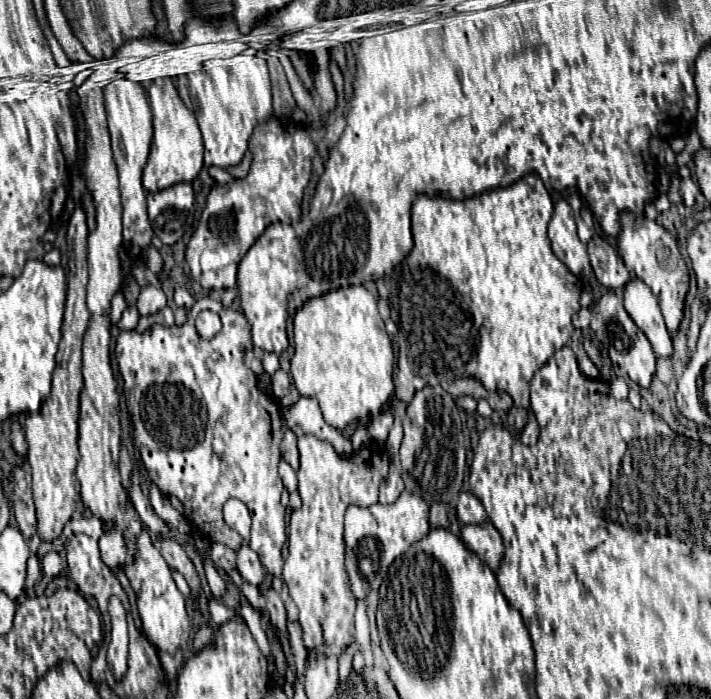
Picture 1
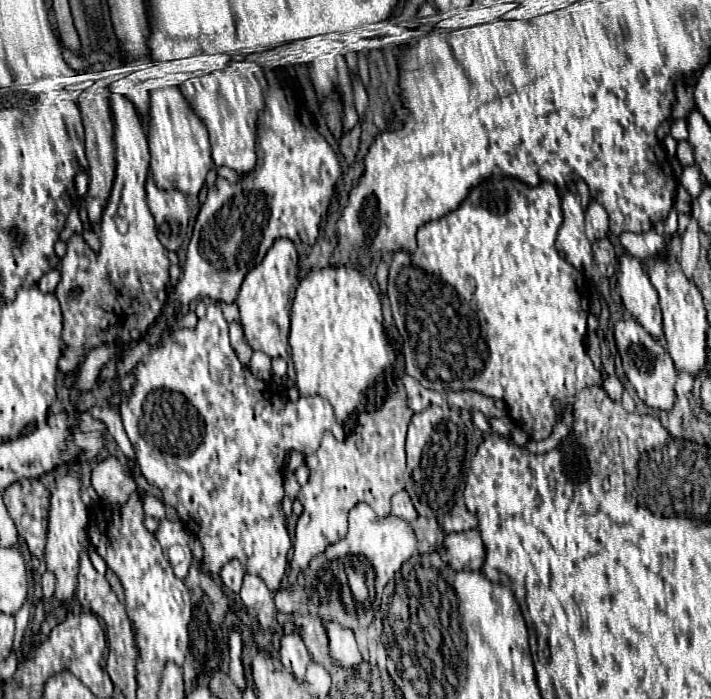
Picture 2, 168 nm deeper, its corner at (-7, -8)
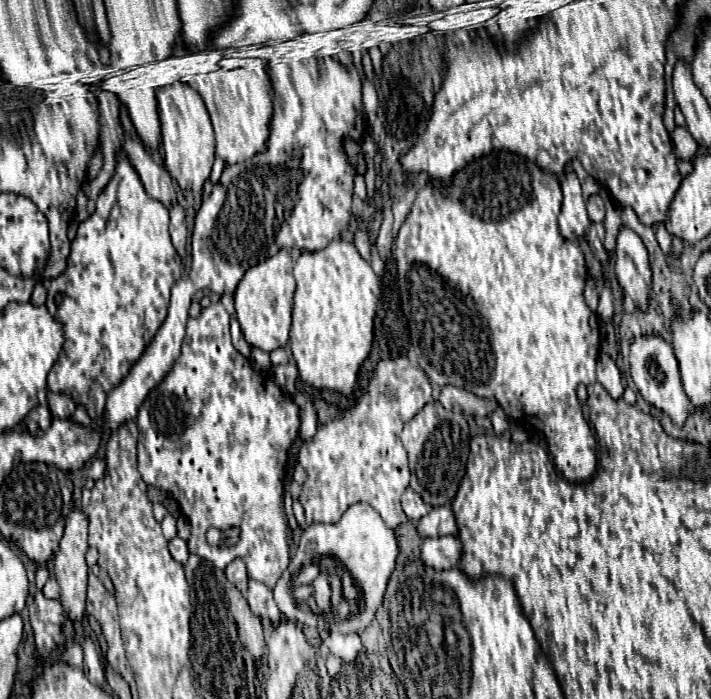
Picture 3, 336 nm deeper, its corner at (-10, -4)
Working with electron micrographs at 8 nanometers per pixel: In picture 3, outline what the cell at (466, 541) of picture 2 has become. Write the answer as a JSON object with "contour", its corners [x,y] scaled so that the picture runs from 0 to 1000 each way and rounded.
{"contour":[[[641,767],[596,770],[591,778],[591,804],[610,815],[633,815],[644,807],[650,793],[647,773]]]}

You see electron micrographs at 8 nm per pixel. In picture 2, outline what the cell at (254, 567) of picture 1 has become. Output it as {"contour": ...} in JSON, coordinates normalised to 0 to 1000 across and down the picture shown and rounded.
{"contour":[[[345,821],[345,833],[342,833],[336,853],[347,876],[364,887],[367,901],[370,904],[381,901],[390,870],[384,867],[384,847],[378,847],[373,833],[356,821]]]}

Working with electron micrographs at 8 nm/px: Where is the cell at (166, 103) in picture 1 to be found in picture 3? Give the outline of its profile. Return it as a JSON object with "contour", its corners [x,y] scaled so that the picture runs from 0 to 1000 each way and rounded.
{"contour":[[[256,117],[231,123],[219,140],[228,177],[231,237],[256,272],[284,275],[284,266],[298,243],[304,209],[295,165],[287,152],[287,143],[281,140],[281,134],[276,134],[276,129]]]}

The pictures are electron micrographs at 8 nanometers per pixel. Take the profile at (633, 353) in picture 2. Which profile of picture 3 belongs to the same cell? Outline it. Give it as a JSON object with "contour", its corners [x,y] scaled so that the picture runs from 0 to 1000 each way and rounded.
{"contour":[[[900,481],[897,486],[892,486],[889,498],[886,498],[886,535],[892,549],[897,552],[903,569],[923,581],[925,587],[931,587],[934,592],[940,592],[948,604],[948,609],[962,609],[968,592],[970,592],[970,575],[962,564],[959,555],[959,544],[956,544],[956,529],[954,529],[954,518],[948,509],[945,495],[925,481]]]}

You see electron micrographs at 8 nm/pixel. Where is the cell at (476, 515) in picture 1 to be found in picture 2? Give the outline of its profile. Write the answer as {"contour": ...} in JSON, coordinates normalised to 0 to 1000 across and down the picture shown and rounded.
{"contour":[[[643,721],[632,735],[626,735],[626,741],[620,744],[620,755],[626,764],[671,755],[671,738],[660,735],[660,730],[654,730],[654,721]]]}

